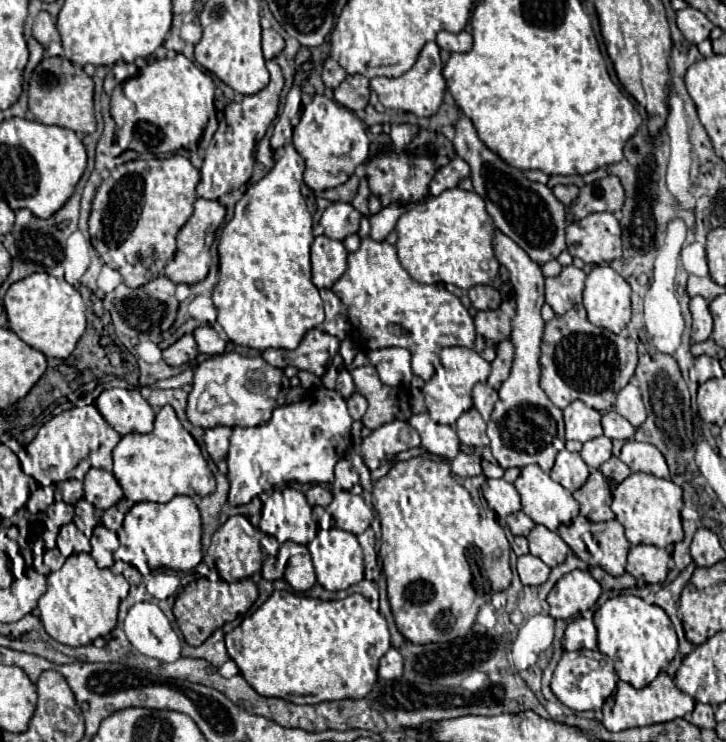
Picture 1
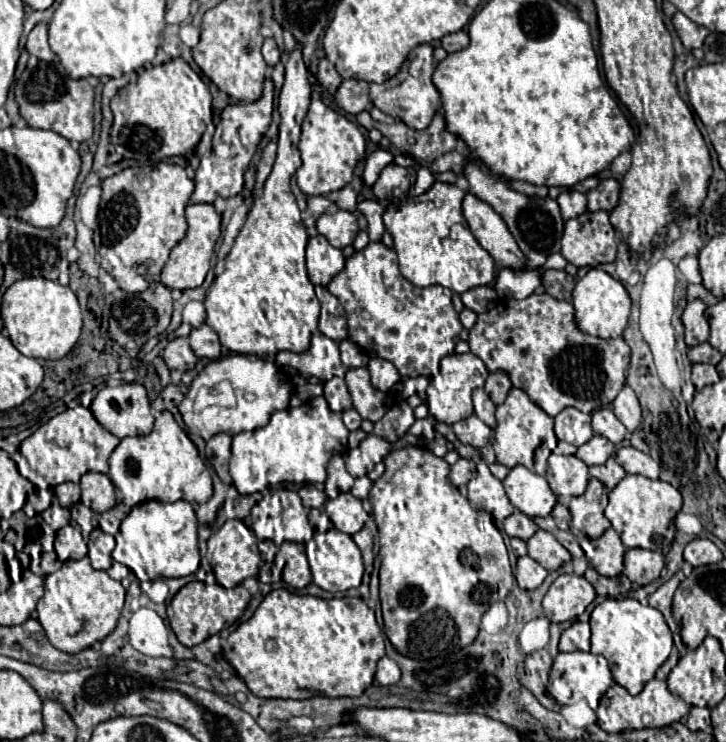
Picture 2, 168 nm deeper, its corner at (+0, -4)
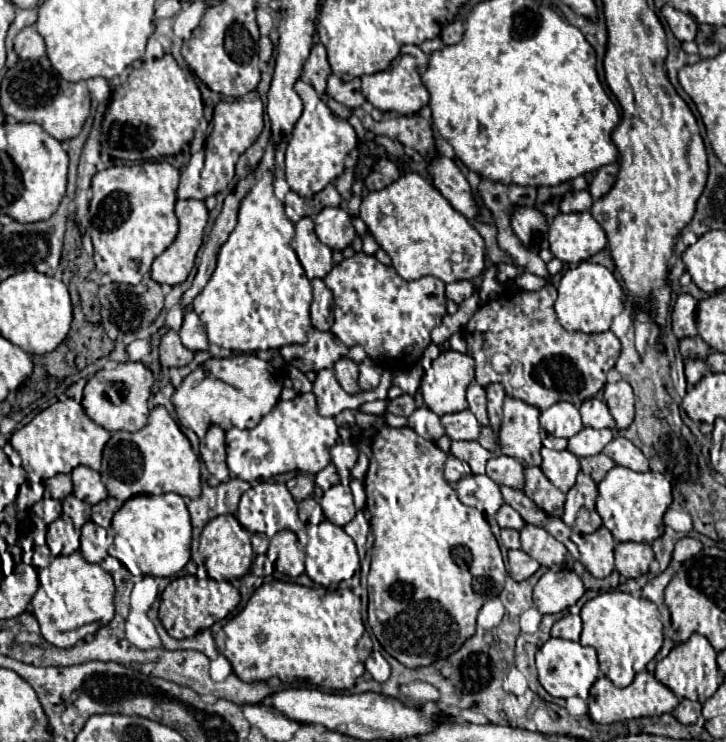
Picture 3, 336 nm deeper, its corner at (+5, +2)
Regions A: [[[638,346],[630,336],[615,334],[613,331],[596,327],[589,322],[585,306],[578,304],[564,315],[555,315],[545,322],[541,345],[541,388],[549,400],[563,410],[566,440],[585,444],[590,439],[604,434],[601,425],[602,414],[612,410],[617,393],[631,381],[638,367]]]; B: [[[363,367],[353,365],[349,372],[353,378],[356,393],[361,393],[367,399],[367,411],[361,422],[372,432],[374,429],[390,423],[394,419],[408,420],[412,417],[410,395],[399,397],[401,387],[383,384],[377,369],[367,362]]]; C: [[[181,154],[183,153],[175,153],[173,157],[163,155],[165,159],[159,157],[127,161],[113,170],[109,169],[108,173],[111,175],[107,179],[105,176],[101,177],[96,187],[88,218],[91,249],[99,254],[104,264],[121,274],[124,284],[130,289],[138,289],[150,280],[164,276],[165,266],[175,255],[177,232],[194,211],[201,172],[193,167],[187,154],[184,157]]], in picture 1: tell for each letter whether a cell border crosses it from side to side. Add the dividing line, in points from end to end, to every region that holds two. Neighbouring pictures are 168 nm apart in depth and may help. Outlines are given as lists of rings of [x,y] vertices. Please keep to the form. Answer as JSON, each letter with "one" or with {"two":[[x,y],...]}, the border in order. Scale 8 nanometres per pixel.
{"A":{"two":[[561,409],[573,400],[579,399],[602,413]]},"B":"one","C":"one"}

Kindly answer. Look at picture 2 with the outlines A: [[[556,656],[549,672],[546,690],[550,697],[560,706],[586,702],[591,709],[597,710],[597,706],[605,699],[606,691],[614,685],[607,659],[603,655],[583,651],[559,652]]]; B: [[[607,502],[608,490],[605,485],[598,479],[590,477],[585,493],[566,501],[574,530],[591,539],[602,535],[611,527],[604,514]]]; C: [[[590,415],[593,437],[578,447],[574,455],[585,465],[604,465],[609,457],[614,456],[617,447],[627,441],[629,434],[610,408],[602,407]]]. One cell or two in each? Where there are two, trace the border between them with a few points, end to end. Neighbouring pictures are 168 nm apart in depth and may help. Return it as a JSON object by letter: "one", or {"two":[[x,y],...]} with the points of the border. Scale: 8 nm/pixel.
{"A":"one","B":"one","C":{"two":[[593,434],[600,434],[618,445]]}}

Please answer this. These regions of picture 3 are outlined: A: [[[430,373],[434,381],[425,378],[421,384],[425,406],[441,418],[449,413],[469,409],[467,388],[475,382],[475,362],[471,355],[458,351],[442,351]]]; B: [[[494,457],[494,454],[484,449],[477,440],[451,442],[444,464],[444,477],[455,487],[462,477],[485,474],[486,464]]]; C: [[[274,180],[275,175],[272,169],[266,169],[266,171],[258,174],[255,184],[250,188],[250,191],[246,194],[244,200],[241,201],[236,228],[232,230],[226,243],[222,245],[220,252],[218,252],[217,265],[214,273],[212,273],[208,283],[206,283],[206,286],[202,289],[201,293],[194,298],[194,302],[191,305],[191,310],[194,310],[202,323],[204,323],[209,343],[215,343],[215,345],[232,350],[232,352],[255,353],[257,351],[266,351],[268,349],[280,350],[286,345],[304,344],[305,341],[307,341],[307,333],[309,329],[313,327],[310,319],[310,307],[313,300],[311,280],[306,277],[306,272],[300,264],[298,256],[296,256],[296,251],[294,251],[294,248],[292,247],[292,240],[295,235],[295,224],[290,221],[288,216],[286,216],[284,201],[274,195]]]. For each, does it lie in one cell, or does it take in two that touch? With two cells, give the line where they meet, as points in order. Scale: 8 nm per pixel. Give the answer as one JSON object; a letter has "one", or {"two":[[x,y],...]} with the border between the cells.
{"A":"one","B":{"two":[[449,454],[453,454],[463,460],[469,466],[471,473]]},"C":"one"}

